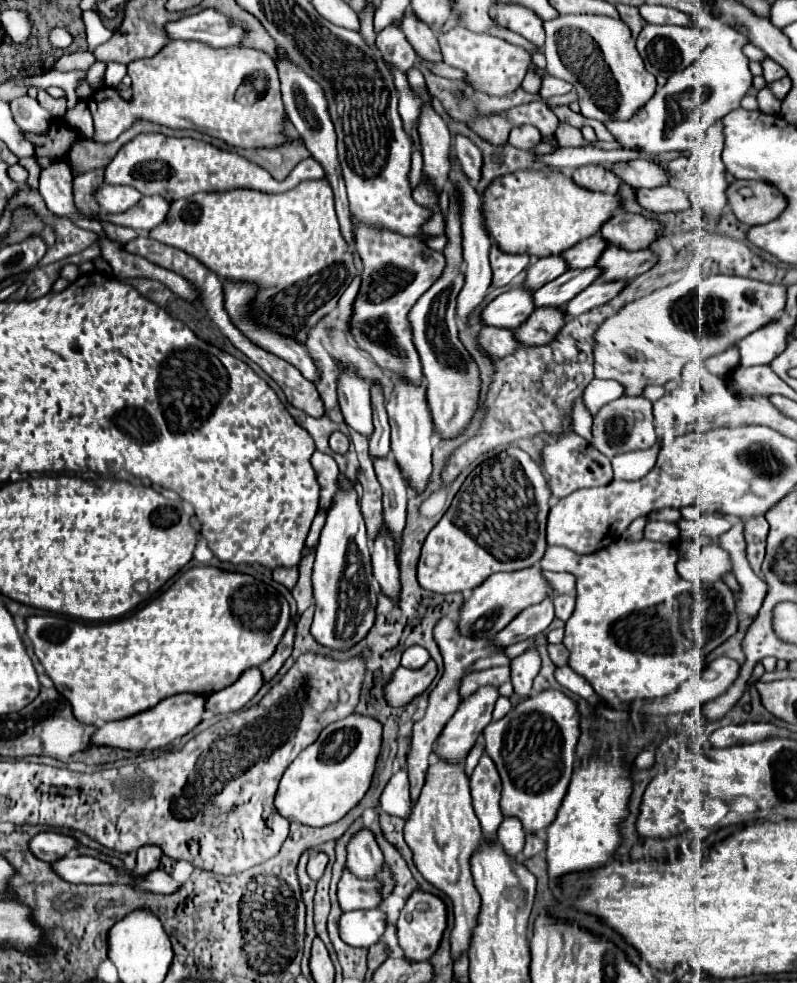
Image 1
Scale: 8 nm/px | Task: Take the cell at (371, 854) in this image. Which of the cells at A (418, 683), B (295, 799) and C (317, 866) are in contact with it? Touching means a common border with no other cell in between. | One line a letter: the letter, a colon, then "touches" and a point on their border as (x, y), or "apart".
A: apart
B: apart
C: apart

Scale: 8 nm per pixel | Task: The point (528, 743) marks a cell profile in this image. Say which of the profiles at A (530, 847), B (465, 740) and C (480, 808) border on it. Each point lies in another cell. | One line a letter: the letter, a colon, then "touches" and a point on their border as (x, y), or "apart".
A: touches (532, 832)
B: touches (486, 727)
C: touches (500, 780)

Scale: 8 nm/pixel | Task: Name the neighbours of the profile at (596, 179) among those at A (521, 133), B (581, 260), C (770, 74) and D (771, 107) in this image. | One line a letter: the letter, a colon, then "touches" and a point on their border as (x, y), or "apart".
A: apart
B: apart
C: apart
D: apart

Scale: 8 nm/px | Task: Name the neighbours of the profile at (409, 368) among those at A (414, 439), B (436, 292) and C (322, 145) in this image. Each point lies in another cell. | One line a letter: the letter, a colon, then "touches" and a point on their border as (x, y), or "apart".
A: touches (407, 380)
B: touches (409, 311)
C: touches (354, 233)

